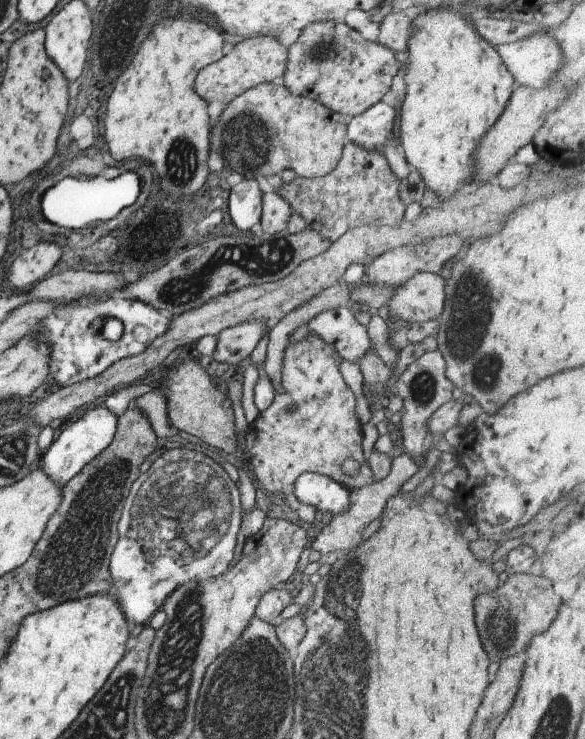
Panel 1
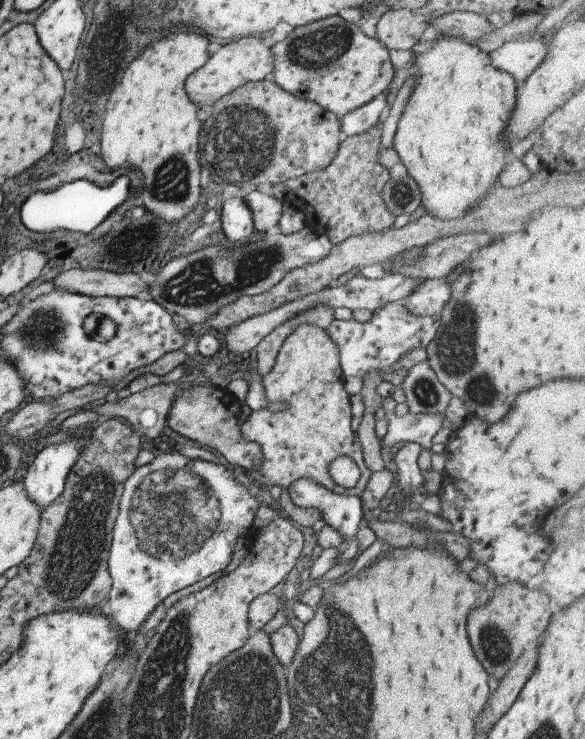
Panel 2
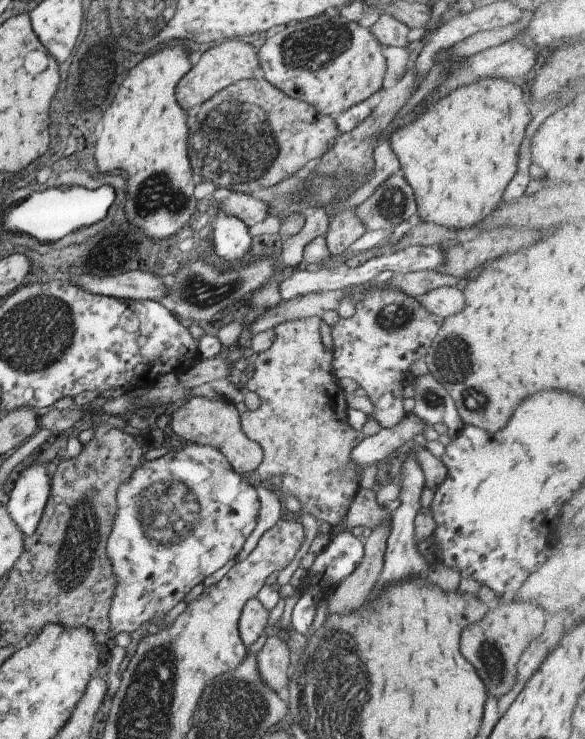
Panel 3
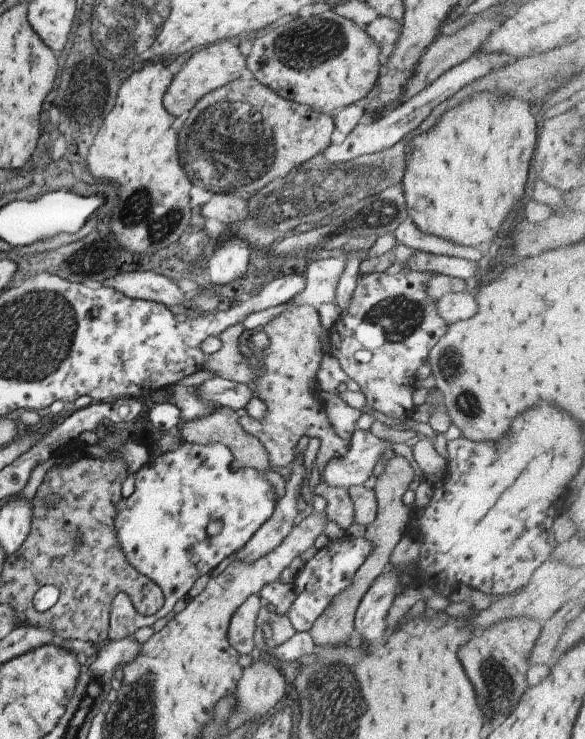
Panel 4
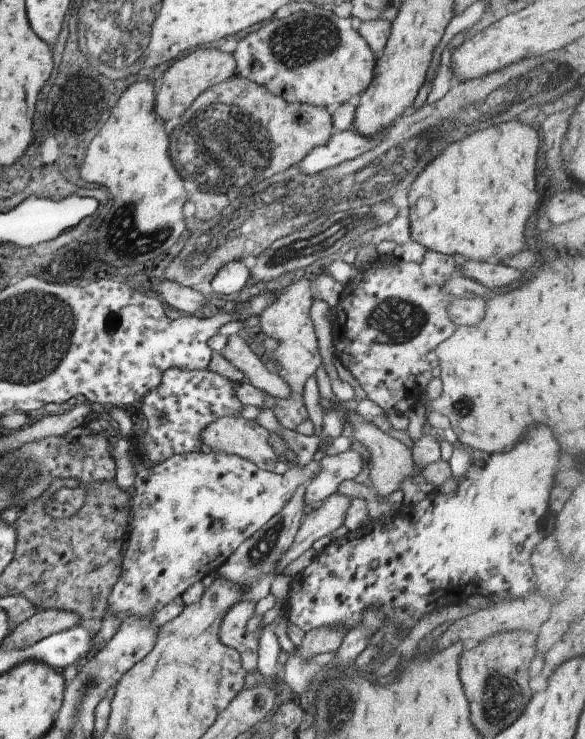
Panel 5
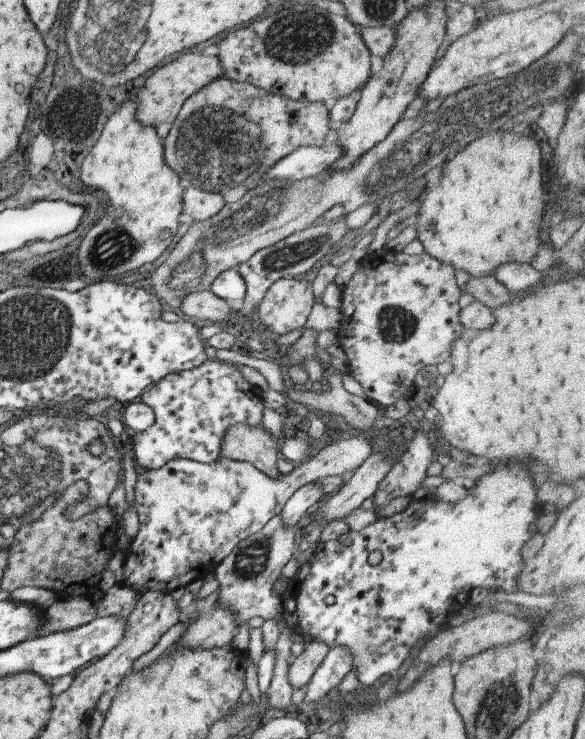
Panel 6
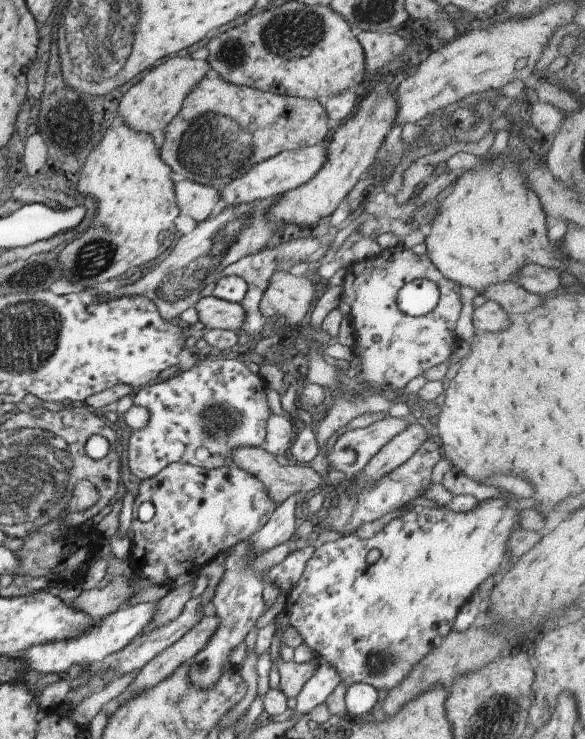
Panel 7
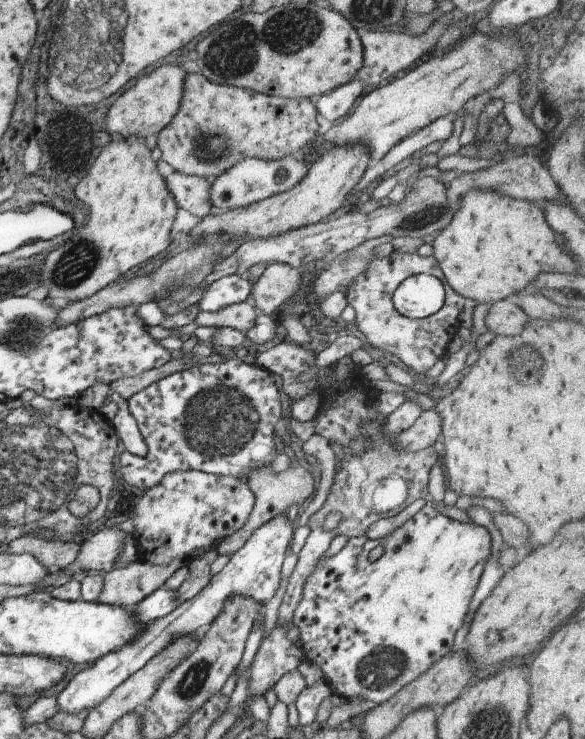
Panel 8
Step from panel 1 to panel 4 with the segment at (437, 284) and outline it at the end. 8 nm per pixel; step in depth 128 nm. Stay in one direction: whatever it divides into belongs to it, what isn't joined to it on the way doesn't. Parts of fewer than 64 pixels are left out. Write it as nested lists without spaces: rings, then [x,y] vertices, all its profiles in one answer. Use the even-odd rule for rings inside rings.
[[[472,291],[461,293],[448,293],[435,301],[438,314],[447,322],[452,324],[466,320],[477,311],[477,302]]]

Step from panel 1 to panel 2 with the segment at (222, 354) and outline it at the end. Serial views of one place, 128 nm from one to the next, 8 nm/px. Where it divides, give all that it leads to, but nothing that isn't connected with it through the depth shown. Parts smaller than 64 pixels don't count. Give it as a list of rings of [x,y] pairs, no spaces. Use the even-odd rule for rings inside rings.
[[[388,273],[384,277],[377,279],[369,279],[358,275],[349,280],[344,284],[344,286],[328,286],[319,293],[310,293],[304,298],[293,300],[291,303],[284,303],[276,310],[271,310],[266,314],[250,317],[244,322],[230,327],[227,330],[226,335],[221,336],[221,342],[223,348],[229,350],[228,353],[240,358],[245,358],[245,356],[254,350],[255,346],[258,346],[258,344],[262,342],[262,339],[266,338],[274,328],[284,324],[284,322],[290,320],[293,316],[316,306],[318,303],[324,303],[325,305],[334,307],[335,309],[344,307],[350,308],[350,310],[354,311],[359,308],[367,308],[368,310],[376,311],[381,306],[395,302],[403,302],[414,288],[418,286],[420,281],[422,281],[422,279],[413,279],[412,277],[401,275],[400,273]]]

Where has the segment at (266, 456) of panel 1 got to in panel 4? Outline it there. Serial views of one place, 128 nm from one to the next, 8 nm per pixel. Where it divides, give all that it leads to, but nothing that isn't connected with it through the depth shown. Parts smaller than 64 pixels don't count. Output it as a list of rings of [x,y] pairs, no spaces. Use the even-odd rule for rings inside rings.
[[[298,305],[284,309],[262,326],[262,329],[268,335],[269,345],[259,352],[259,360],[263,360],[264,364],[254,383],[257,397],[264,401],[267,409],[262,420],[246,415],[239,419],[239,423],[248,434],[262,442],[269,454],[271,468],[284,468],[292,464],[296,445],[302,436],[318,438],[320,447],[314,463],[322,474],[332,459],[340,458],[348,452],[350,441],[337,435],[319,398],[322,390],[316,394],[313,387],[325,351],[321,340],[323,327],[316,305]],[[321,478],[316,488],[314,488],[314,492],[318,496],[322,496],[327,502],[325,508],[327,520],[336,522],[341,529],[347,530],[347,528],[350,528],[350,525],[355,522],[355,518],[349,490],[347,488],[331,487]]]

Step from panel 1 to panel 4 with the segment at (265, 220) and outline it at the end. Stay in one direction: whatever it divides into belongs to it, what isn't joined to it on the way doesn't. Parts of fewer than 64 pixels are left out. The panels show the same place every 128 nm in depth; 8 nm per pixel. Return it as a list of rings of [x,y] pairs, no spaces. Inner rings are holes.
[[[214,193],[202,207],[206,219],[216,218],[226,226],[245,221],[249,217],[249,200],[230,193]]]

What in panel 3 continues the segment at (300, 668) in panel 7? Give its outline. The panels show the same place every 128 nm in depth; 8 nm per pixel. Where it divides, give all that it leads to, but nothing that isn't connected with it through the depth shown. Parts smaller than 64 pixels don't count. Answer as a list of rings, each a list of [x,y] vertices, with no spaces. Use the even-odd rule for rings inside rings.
[[[385,511],[385,518],[378,528],[374,528],[364,544],[363,560],[329,598],[326,619],[330,616],[346,616],[362,607],[370,597],[372,588],[378,582],[383,570],[388,536],[392,532],[392,520]]]

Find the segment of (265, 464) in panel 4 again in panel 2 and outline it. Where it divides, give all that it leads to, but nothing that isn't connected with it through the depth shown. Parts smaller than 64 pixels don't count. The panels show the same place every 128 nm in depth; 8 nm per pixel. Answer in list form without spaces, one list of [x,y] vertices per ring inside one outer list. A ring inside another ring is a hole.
[[[198,385],[180,390],[169,410],[168,426],[216,452],[220,452],[230,464],[245,468],[248,472],[258,469],[262,462],[262,449],[258,443],[243,439],[241,427],[238,426],[238,417],[241,413],[241,403],[233,393],[209,385]]]

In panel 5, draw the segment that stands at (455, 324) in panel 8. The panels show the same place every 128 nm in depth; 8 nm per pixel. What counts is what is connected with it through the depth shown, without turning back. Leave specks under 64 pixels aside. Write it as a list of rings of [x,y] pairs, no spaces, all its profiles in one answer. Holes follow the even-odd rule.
[[[427,251],[422,262],[402,262],[394,256],[378,259],[359,273],[354,272],[356,278],[345,285],[336,307],[336,319],[332,321],[335,357],[359,382],[366,397],[386,414],[408,415],[422,396],[416,377],[439,366],[436,348],[456,330],[447,310],[453,297],[442,290],[444,282],[450,280],[455,272],[453,256]]]

